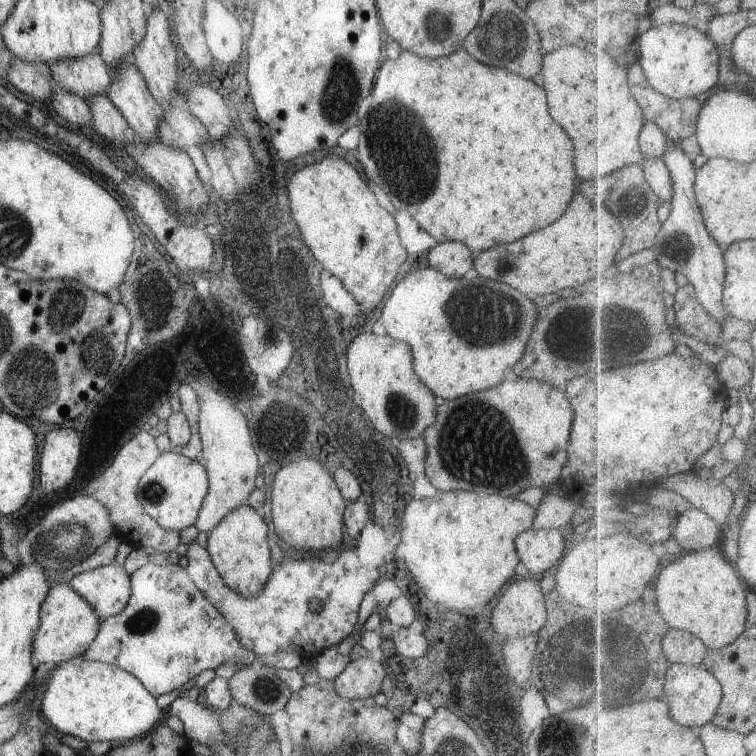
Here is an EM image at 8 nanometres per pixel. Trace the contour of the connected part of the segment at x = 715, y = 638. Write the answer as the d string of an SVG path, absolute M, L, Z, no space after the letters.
M722 545L680 557L661 569L654 585L660 610L672 628L698 635L710 649L733 645L749 628L748 587Z

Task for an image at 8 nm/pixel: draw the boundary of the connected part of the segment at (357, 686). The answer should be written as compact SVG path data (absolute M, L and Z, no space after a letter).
M366 655L348 663L333 681L338 696L346 700L374 698L382 688L386 668Z

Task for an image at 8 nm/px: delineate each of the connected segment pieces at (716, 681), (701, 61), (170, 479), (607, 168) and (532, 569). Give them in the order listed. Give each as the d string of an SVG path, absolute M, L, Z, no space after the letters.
M671 663L666 679L666 699L671 704L676 722L695 728L699 731L706 724L712 724L720 712L725 690L721 679L705 666L688 666L682 663Z
M678 22L661 24L652 26L643 34L641 63L656 90L682 100L700 96L718 86L721 50L706 29Z
M172 450L161 454L142 475L137 486L137 497L146 514L162 528L180 533L195 524L208 486L208 473L204 465Z
M566 45L545 53L542 70L533 75L531 80L544 87L552 120L572 139L578 181L606 178L625 166L644 163L647 159L641 145L641 134L647 123L645 110L633 92L629 69L622 66L611 54L591 53L582 45Z
M530 529L518 534L515 538L516 552L522 564L531 574L531 577L539 579L545 572L554 571L563 559L564 551L574 533L561 529Z

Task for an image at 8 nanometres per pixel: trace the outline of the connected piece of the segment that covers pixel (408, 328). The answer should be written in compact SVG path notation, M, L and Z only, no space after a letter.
M433 267L420 268L420 270L412 270L411 268L409 276L400 280L392 290L392 294L388 296L380 318L382 318L381 321L386 329L387 335L396 340L406 342L411 347L413 370L416 376L418 376L418 379L433 393L434 397L440 397L446 401L450 401L454 400L454 398L461 398L474 392L497 387L499 383L502 383L505 378L509 377L513 367L523 358L525 352L524 348L526 348L530 330L532 330L532 326L534 326L534 320L536 320L536 308L538 308L538 306L534 306L534 302L532 302L530 298L512 289L510 286L497 281L490 282L490 280L480 278L480 276L474 276L472 282L470 282L468 278L447 278Z

